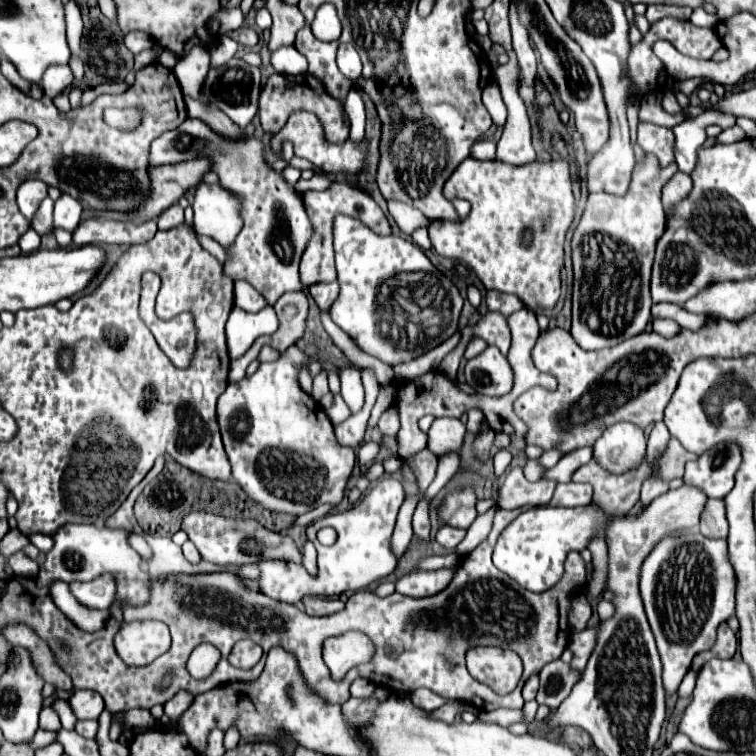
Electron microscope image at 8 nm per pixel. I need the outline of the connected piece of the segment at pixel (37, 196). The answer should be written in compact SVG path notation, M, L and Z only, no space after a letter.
M30 179L30 181L24 181L18 189L18 209L20 213L32 223L34 215L36 215L36 209L40 207L42 199L48 195L48 187L38 181L38 179Z

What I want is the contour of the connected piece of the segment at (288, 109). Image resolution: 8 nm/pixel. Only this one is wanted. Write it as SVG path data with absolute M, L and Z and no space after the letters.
M280 73L270 75L266 79L266 83L262 85L260 101L258 101L258 117L260 117L264 131L278 133L284 127L284 121L288 121L290 113L296 109L308 109L308 111L316 113L320 117L320 121L324 121L324 131L326 131L328 141L342 141L350 133L350 127L346 125L344 115L342 115L344 105L326 91L322 79L318 79L310 73L306 73L306 75L280 75Z

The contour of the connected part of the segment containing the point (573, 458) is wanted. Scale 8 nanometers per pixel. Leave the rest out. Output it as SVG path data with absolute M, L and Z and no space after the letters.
M582 447L582 449L576 449L576 451L570 451L566 453L556 467L548 469L546 471L546 479L556 479L558 483L568 483L572 479L572 473L582 467L584 463L588 463L592 459L592 447Z

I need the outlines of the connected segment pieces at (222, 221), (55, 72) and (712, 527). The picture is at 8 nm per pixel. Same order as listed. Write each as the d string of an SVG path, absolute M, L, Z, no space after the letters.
M200 183L194 195L194 229L198 235L212 237L222 247L228 247L242 229L238 215L240 199L220 185Z
M58 65L58 67L50 67L44 77L42 77L42 91L46 97L56 97L60 95L66 87L70 87L74 81L72 71L68 65Z
M708 499L708 509L700 521L700 533L710 539L726 539L729 524L726 521L726 509L722 499Z

